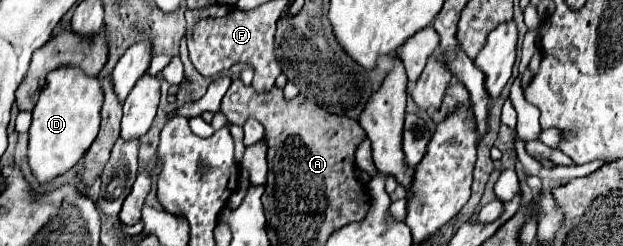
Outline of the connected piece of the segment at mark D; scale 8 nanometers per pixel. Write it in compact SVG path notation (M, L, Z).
M60 67L48 73L46 85L32 111L32 125L28 131L28 165L38 183L50 183L58 175L70 171L88 151L98 135L102 101L104 91L100 81L84 75L78 67Z

